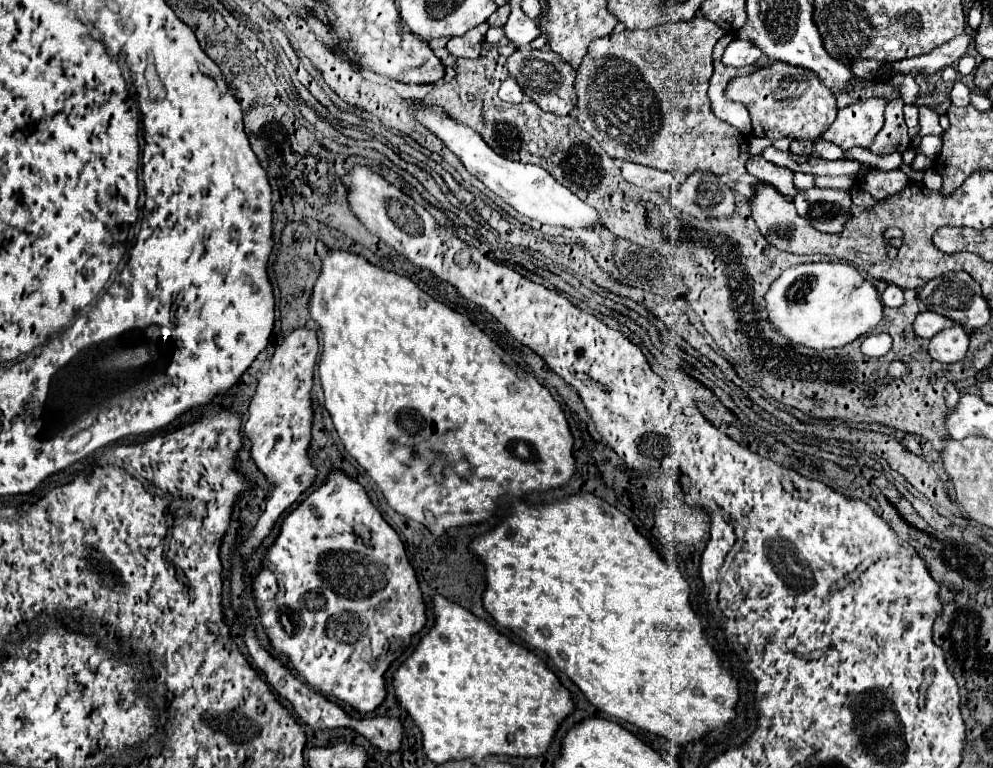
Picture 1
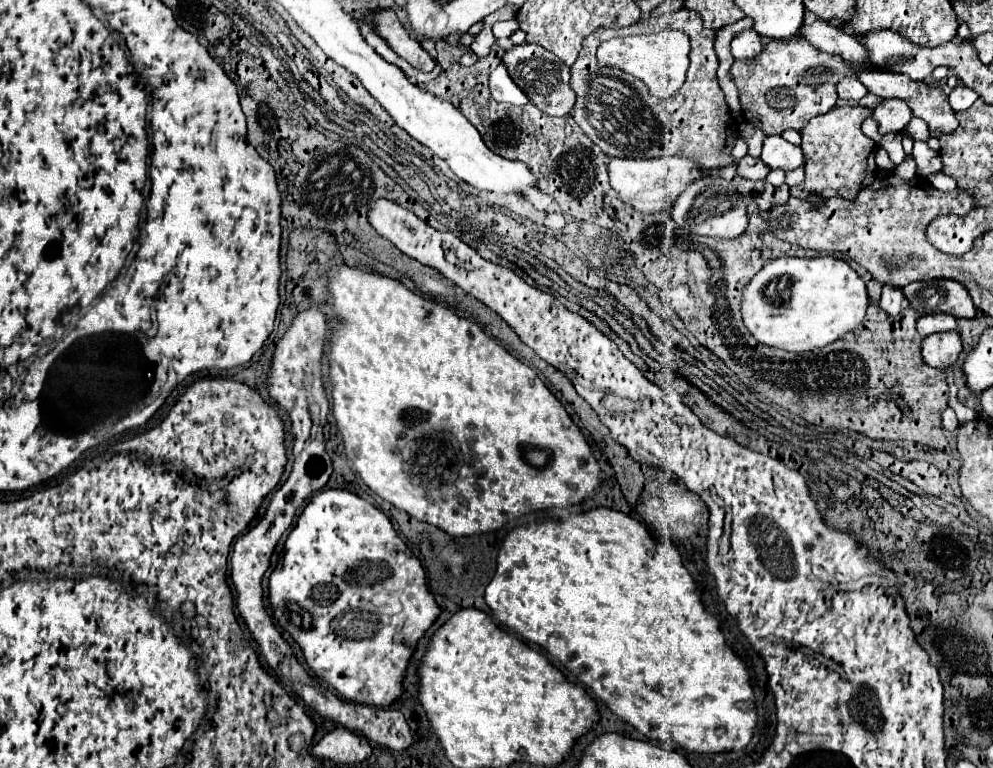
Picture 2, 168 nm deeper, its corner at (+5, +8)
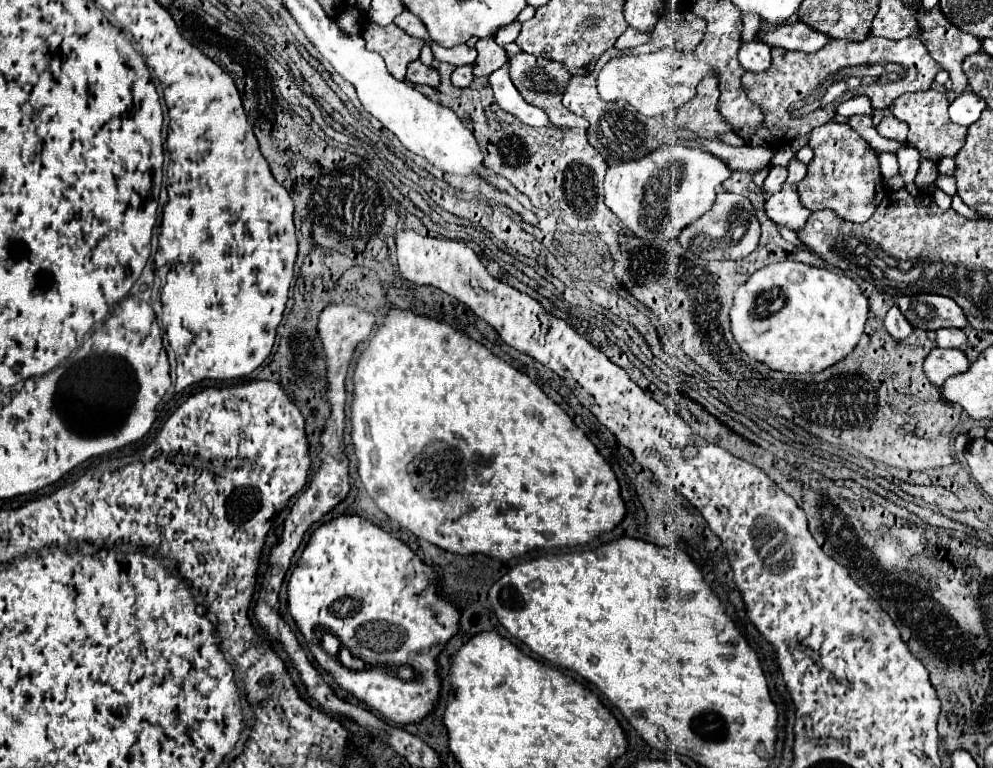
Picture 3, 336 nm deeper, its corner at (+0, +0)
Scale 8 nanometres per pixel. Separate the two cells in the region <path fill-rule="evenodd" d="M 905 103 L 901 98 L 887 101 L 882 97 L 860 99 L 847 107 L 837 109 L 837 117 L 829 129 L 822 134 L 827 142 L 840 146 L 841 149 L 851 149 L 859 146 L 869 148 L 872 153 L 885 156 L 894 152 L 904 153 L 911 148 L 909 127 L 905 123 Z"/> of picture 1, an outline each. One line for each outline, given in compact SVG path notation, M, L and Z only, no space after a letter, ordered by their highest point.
M870 97L838 108L835 121L822 134L822 138L843 150L855 146L870 148L873 137L884 125L888 102L882 97Z
M901 98L892 99L885 108L885 122L871 142L870 151L885 156L894 152L904 153L911 148L909 127L905 123L905 103Z

